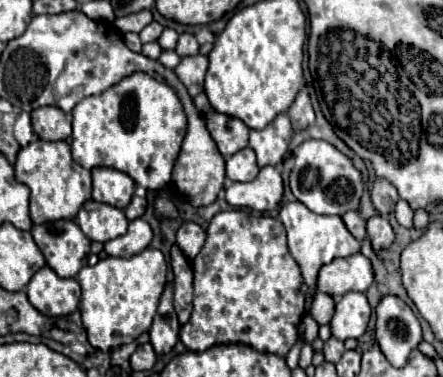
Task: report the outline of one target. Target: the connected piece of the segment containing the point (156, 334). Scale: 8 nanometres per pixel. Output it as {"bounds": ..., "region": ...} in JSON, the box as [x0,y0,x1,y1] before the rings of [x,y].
{"bounds":[150,285,180,355],"region":[[[166,285],[160,297],[158,313],[150,327],[150,343],[156,355],[166,355],[172,351],[172,347],[178,341],[178,331],[180,331],[180,323],[172,307],[172,285]]]}

